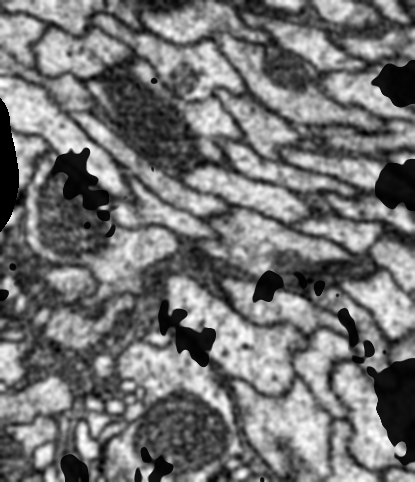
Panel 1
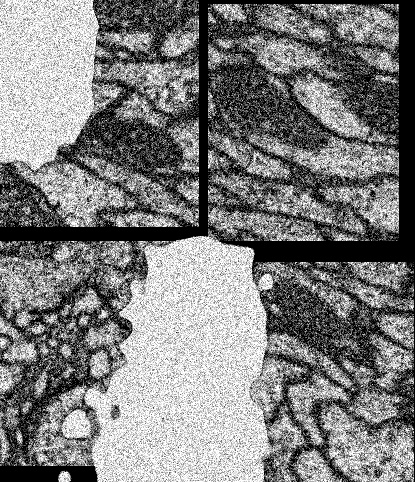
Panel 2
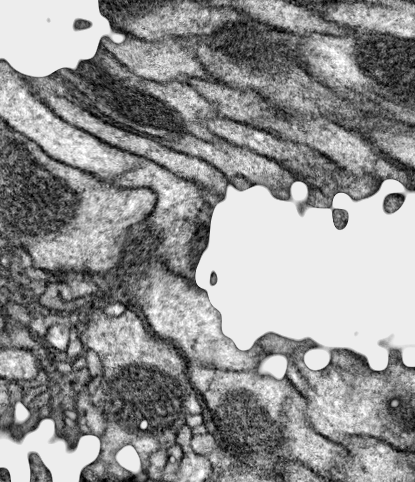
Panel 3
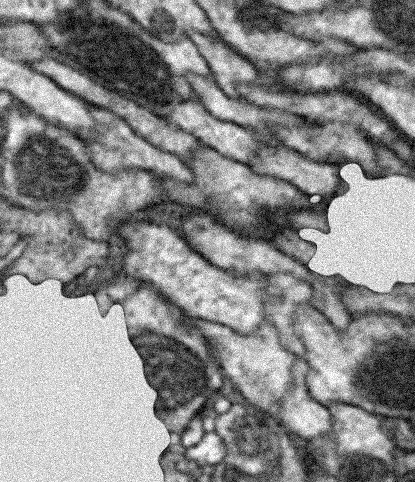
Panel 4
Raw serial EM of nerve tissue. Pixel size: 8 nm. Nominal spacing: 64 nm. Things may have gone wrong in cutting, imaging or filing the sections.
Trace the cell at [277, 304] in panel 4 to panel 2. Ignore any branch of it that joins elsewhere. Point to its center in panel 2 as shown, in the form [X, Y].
[302, 397]

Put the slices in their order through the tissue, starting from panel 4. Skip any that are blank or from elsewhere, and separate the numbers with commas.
4, 1, 3, 2

